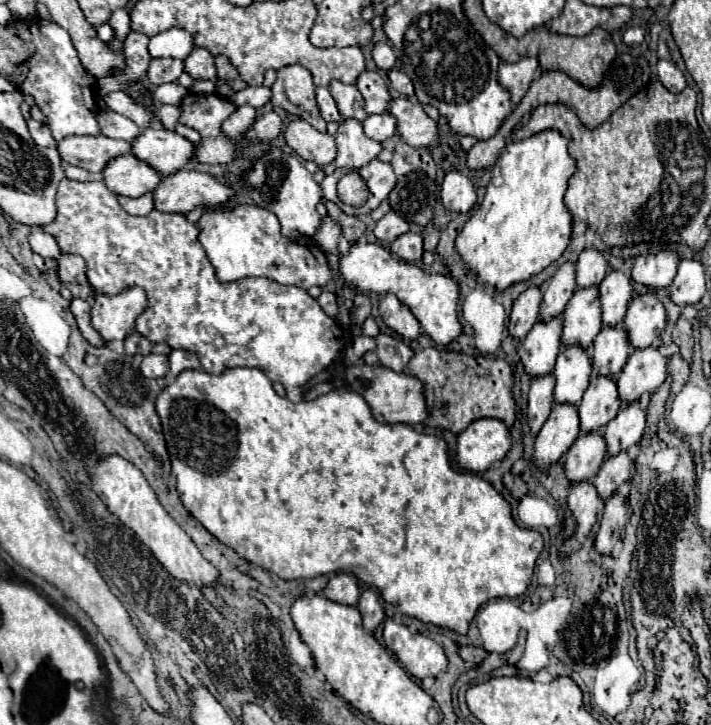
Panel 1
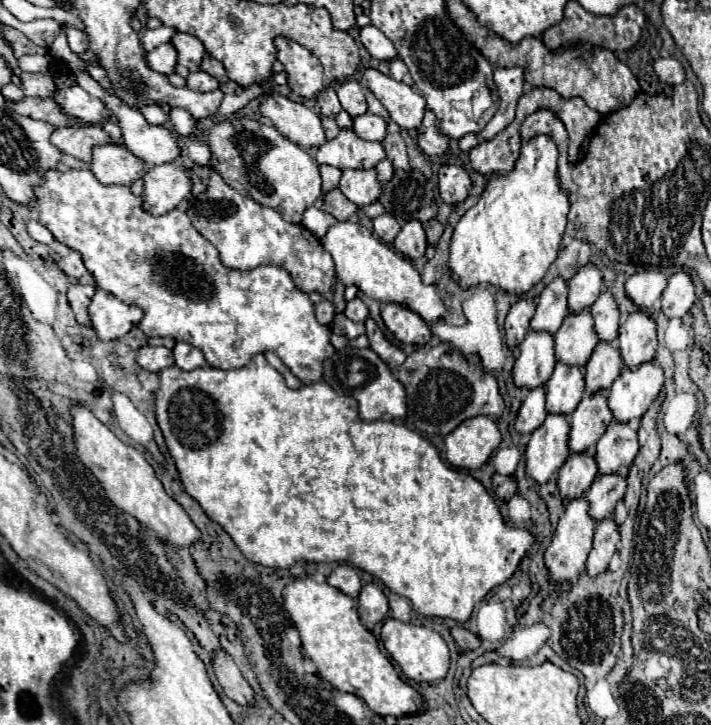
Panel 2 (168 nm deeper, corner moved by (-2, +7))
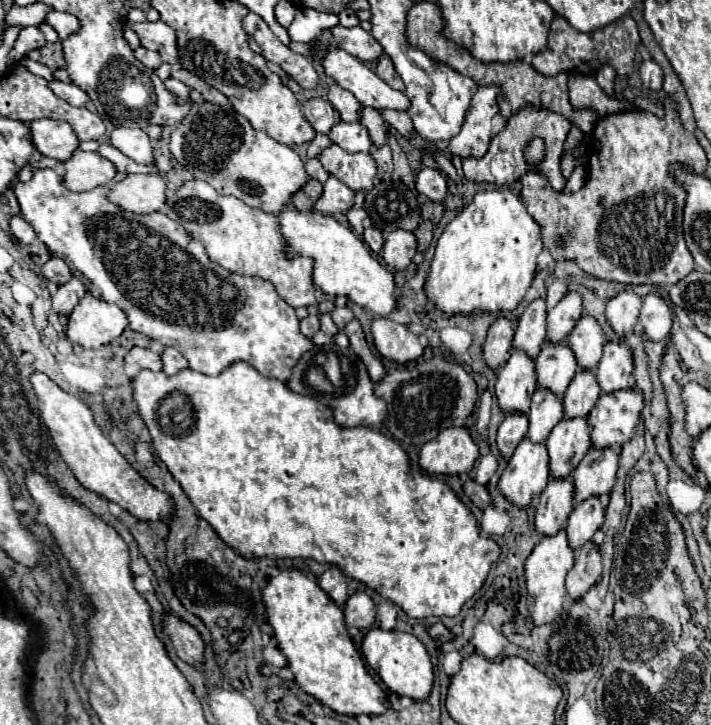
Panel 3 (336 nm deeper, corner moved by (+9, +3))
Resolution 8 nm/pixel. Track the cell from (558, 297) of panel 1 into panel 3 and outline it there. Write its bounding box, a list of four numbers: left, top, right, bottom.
[514,298,546,358]

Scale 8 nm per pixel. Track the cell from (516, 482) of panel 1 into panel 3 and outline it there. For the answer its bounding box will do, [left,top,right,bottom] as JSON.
[464,480,492,508]

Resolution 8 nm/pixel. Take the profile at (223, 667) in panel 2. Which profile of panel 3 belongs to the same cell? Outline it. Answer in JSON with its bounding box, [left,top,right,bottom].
[166,614,204,668]

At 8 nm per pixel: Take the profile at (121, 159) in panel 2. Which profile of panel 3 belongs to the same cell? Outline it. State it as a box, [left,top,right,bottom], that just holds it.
[64,150,116,192]

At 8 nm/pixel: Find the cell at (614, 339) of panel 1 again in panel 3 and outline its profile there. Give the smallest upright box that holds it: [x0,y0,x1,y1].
[564,370,600,416]

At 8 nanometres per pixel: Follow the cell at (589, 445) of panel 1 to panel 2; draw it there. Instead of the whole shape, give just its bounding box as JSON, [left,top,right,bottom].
[559,452,597,504]

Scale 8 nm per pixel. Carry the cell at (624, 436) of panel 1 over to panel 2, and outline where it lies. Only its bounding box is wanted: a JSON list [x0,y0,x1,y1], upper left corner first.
[595,422,637,474]

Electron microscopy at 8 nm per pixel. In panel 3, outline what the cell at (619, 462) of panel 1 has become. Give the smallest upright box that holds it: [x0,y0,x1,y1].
[566,496,606,548]

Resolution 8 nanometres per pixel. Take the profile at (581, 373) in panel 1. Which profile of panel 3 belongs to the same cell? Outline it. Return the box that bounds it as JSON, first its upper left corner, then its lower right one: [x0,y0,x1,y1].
[526,388,564,442]

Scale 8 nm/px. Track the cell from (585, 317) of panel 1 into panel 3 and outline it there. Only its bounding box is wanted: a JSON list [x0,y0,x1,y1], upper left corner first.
[536,338,578,396]

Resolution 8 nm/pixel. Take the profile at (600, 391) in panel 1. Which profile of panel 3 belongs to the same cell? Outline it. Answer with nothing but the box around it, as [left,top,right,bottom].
[546,418,592,478]

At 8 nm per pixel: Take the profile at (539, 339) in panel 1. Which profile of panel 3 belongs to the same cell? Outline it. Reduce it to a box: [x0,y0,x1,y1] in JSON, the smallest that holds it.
[496,346,536,412]

